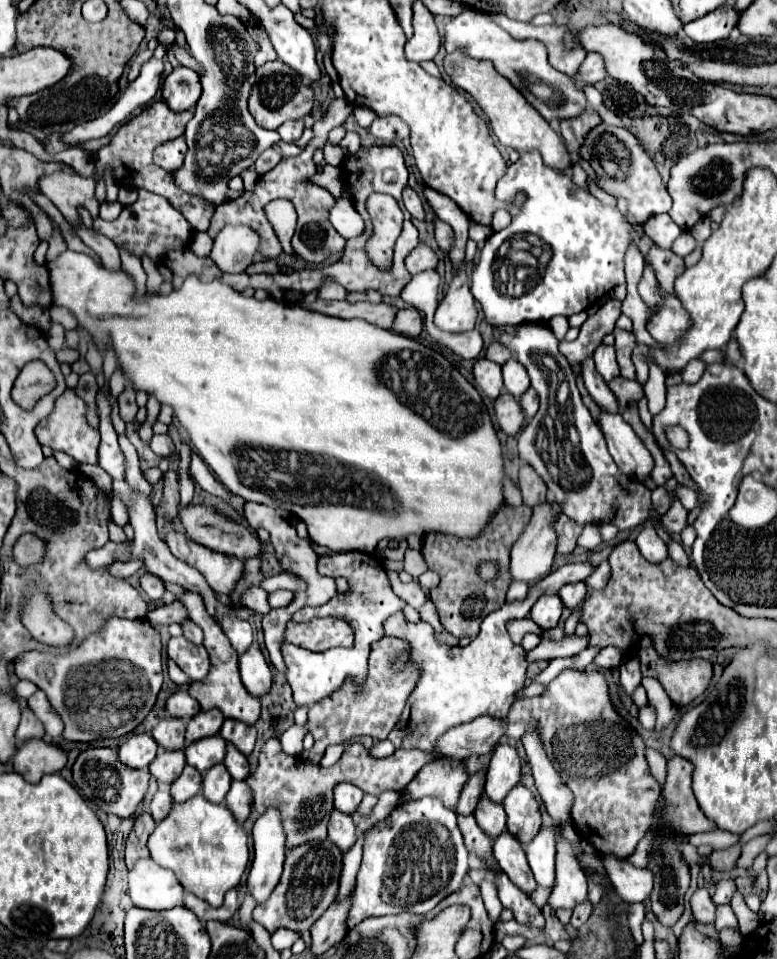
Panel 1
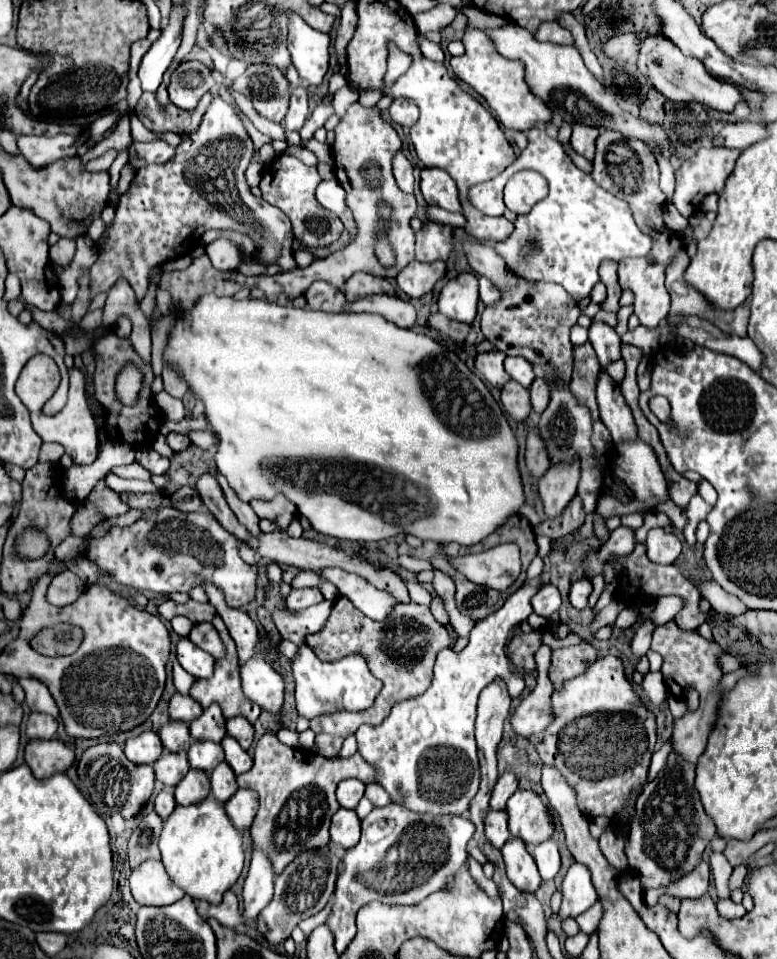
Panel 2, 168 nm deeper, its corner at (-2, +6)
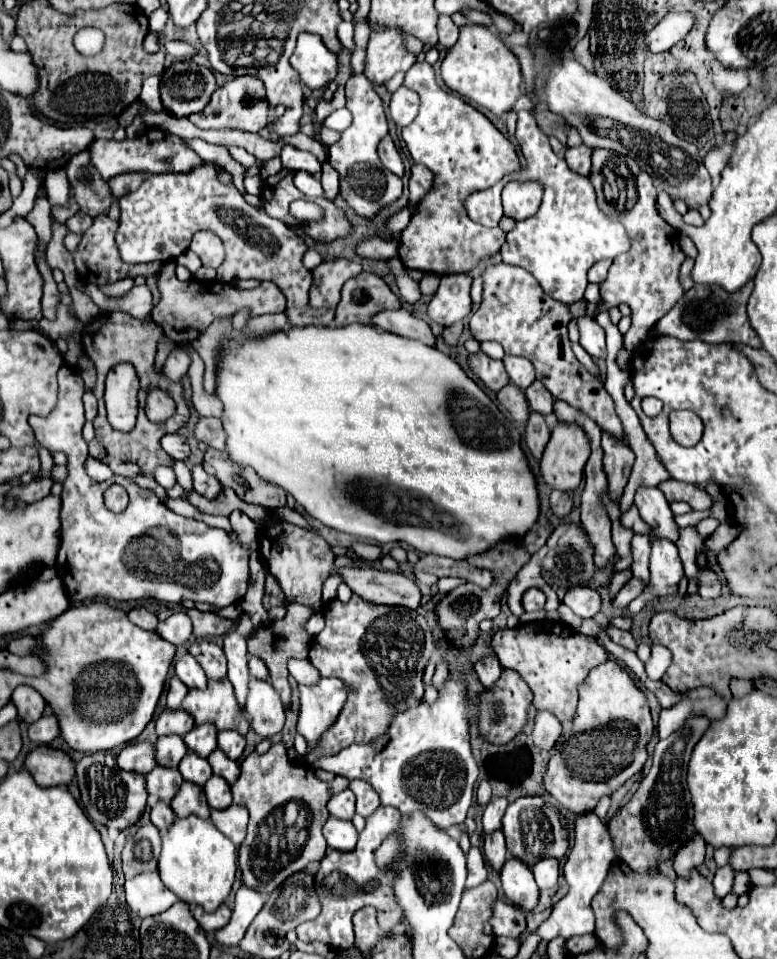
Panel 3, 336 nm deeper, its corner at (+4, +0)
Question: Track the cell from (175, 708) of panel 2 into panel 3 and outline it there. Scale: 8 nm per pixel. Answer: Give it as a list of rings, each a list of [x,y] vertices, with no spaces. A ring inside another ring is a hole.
[[[165,709],[157,719],[157,735],[185,737],[195,727],[193,717],[183,709]]]

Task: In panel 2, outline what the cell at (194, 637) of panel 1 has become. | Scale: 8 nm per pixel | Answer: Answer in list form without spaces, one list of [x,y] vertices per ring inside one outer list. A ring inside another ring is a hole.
[[[199,623],[191,629],[189,633],[189,639],[201,647],[203,651],[207,651],[209,655],[213,655],[215,659],[223,659],[225,657],[225,647],[215,631],[215,627],[211,623]]]

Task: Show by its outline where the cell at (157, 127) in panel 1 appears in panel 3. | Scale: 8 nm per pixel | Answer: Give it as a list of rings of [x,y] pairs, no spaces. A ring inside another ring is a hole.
[[[243,75],[243,77],[235,77],[231,83],[221,85],[211,95],[205,109],[201,113],[193,113],[189,121],[199,129],[241,129],[241,131],[257,133],[263,127],[267,127],[269,123],[267,117],[269,117],[269,101],[265,97],[263,81],[253,75]]]

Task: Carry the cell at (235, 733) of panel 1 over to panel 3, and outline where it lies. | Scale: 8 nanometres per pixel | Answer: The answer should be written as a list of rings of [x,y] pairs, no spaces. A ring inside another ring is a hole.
[[[229,729],[229,731],[219,731],[217,735],[217,741],[219,741],[219,747],[233,759],[239,759],[245,751],[245,737],[239,735],[235,729]]]

